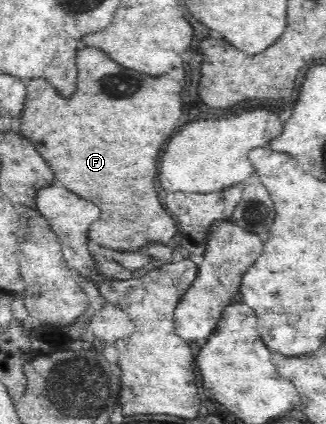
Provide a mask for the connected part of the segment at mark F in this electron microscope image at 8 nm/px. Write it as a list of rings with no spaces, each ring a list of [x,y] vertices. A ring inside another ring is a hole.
[[[84,48],[76,56],[78,60],[78,82],[72,98],[60,98],[56,87],[45,78],[31,79],[26,85],[25,105],[17,128],[35,149],[46,158],[56,180],[68,190],[96,202],[102,208],[102,218],[89,228],[89,238],[101,248],[120,252],[138,251],[148,242],[175,243],[180,228],[162,202],[154,186],[156,180],[156,158],[164,142],[174,134],[178,120],[182,116],[182,88],[184,88],[184,70],[172,68],[160,78],[140,74],[136,70],[126,70],[120,64],[114,64],[104,52],[96,48]]]

